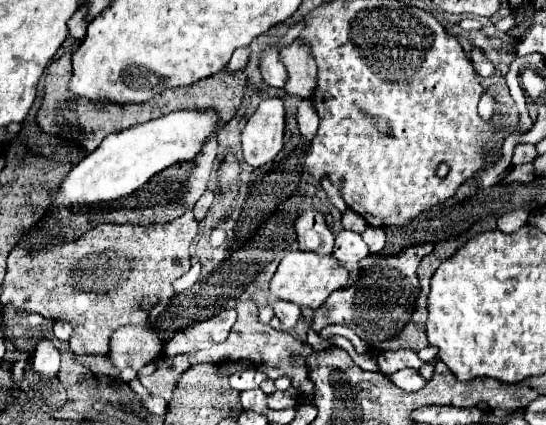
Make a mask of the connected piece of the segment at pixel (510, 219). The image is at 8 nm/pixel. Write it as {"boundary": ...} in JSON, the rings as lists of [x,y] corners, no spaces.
{"boundary":[[[510,211],[498,219],[498,229],[504,233],[514,233],[528,221],[528,211]]]}

